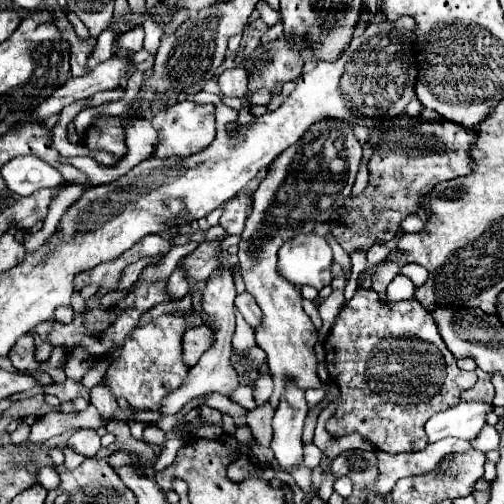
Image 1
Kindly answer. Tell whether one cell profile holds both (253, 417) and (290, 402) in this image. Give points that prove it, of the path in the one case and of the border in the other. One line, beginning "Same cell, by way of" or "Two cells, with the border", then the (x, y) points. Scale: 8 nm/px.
Two cells, with the border (271, 445), (273, 440), (272, 420), (276, 411), (275, 407)

